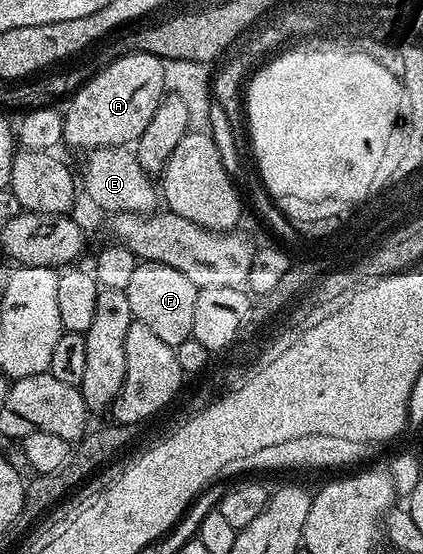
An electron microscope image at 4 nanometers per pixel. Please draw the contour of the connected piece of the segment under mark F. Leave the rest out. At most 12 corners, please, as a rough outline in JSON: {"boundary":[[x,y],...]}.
{"boundary":[[142,260],[125,291],[134,321],[177,348],[194,337],[199,289]]}

